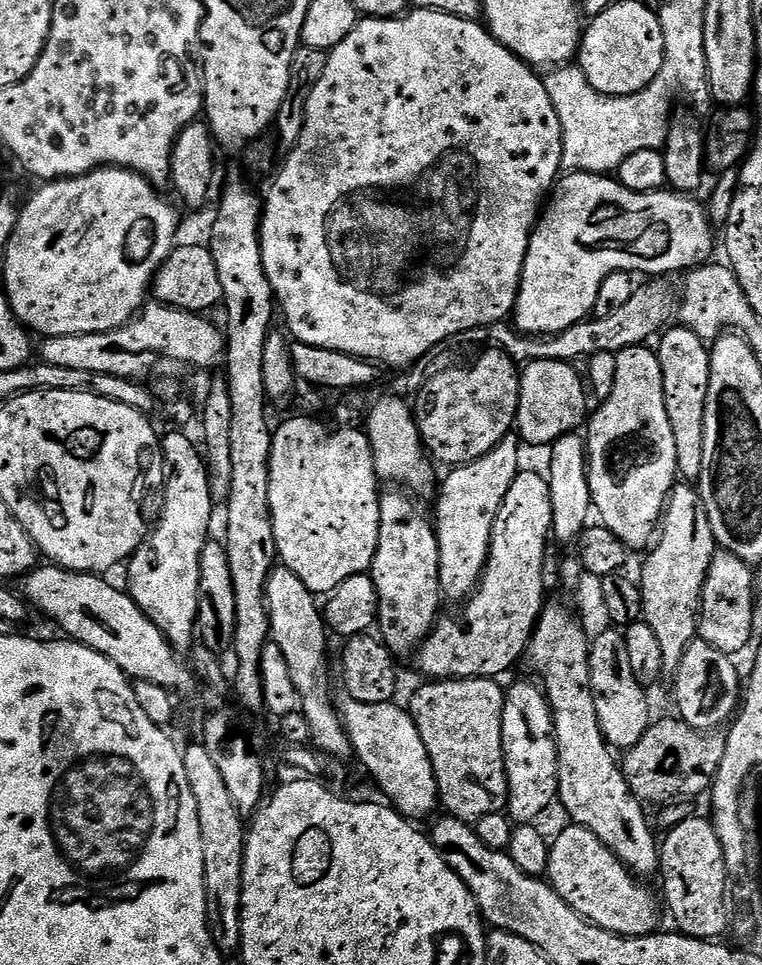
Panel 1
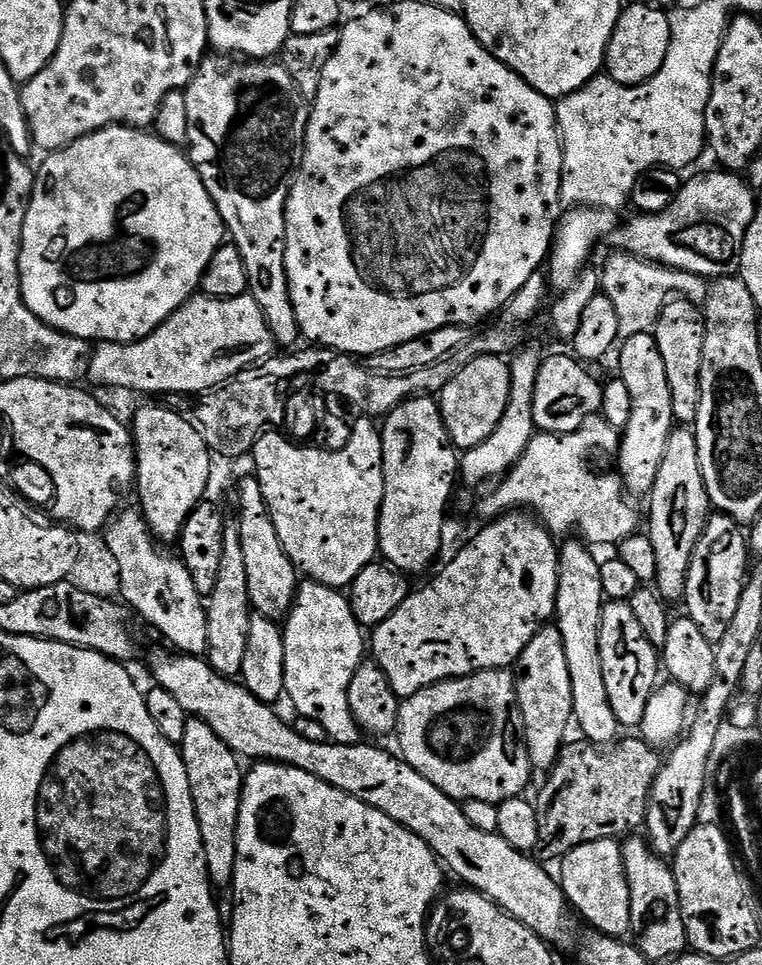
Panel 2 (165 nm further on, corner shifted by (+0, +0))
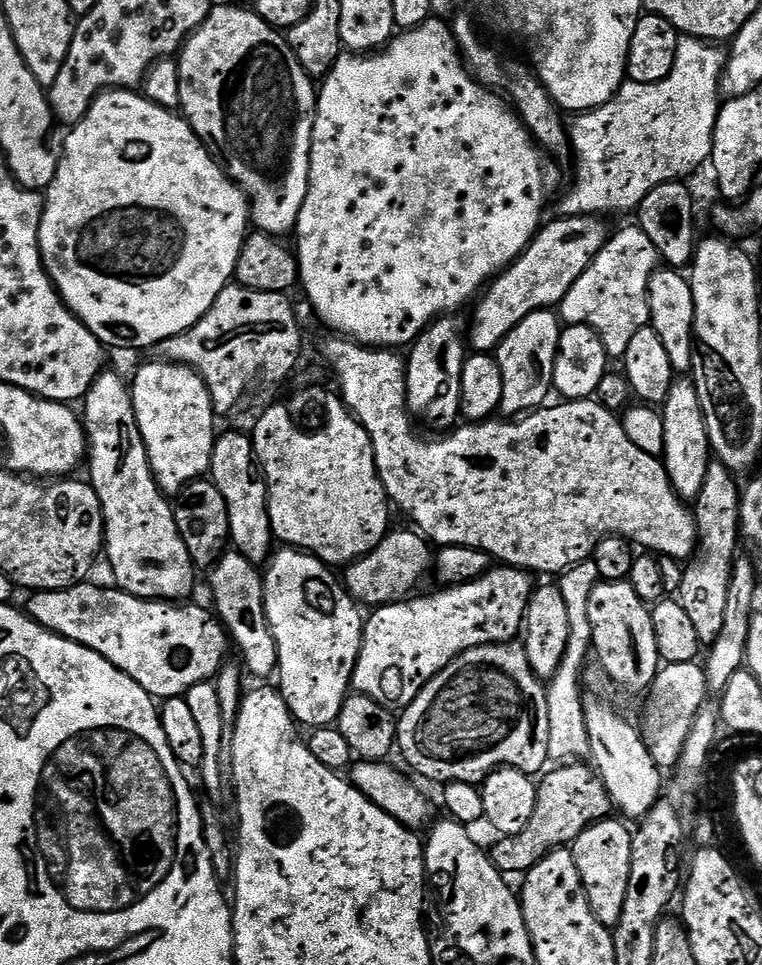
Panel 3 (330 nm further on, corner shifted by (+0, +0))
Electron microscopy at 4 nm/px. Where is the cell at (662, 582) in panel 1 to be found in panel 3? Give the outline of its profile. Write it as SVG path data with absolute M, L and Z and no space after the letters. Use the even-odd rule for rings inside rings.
M680 378L675 381L662 405L662 415L666 426L666 446L664 447L664 469L668 472L670 482L674 490L685 502L695 501L696 495L702 490L702 482L706 482L706 470L710 463L710 449L708 447L708 431L706 430L706 418L702 414L702 402L698 402L698 390L695 383L688 378Z

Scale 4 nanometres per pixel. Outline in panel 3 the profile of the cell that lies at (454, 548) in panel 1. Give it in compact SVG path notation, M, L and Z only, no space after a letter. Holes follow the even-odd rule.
M552 310L535 312L530 318L522 318L514 330L502 341L494 355L502 370L502 402L500 412L508 418L519 418L527 413L535 412L545 403L549 395L553 395L552 375L556 351L562 331L561 321Z

